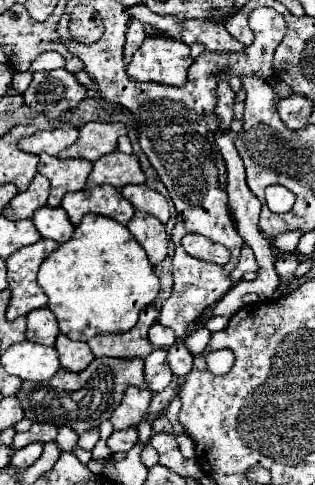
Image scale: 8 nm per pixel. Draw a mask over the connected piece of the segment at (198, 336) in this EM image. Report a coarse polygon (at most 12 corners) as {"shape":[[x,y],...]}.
{"shape":[[197,328],[185,336],[193,356],[205,354],[209,342],[207,328]]}

